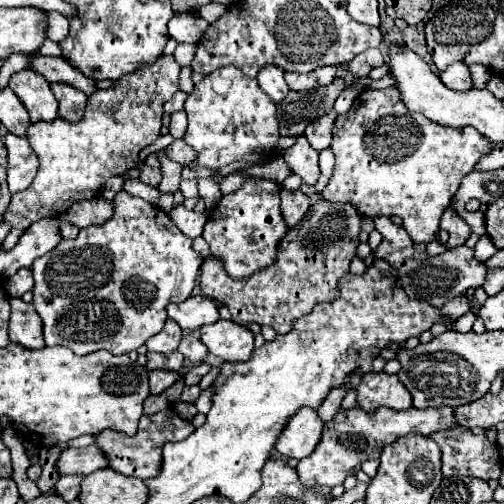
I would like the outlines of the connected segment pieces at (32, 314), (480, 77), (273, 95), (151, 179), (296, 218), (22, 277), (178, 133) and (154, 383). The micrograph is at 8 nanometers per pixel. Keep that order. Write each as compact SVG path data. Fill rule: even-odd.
M10 299L10 323L8 323L8 337L12 343L28 347L28 349L42 349L42 321L32 303L24 303L22 299Z
M472 63L472 65L470 65L470 73L472 73L472 79L474 79L474 83L476 83L478 87L484 87L484 83L492 77L490 71L488 71L484 65L480 65L480 63Z
M264 65L264 69L260 69L260 73L256 75L262 91L268 93L268 97L274 101L274 103L280 103L286 93L290 91L284 77L282 77L282 69L276 67L276 65Z
M150 153L146 157L146 161L144 161L144 165L140 167L140 181L144 181L146 185L158 187L160 185L160 177L162 177L162 171L160 171L158 155L156 153Z
M282 191L282 213L288 227L294 227L304 219L310 209L310 199L302 191Z
M20 269L16 275L6 279L6 293L8 297L20 297L26 291L32 291L34 287L34 279L32 279L32 271L30 269Z
M184 110L176 111L171 114L169 133L174 139L181 140L184 137L187 125L188 117L186 112Z
M150 371L150 393L158 395L164 389L172 387L178 379L182 377L182 373L178 371Z

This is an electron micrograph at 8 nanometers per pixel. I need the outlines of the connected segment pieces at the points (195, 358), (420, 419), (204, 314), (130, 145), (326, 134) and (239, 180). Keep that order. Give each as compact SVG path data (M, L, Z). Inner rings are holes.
M192 333L182 335L180 345L178 345L178 351L180 351L186 359L190 359L192 363L200 363L200 361L204 361L204 359L208 357L208 349L206 349L204 343L202 343L196 335L192 335Z
M354 407L350 411L338 411L338 415L324 425L322 441L318 443L316 451L308 457L304 457L296 471L300 481L306 487L326 485L336 487L342 485L348 475L354 475L360 471L360 465L368 459L380 457L382 449L388 443L394 443L396 439L408 435L408 433L422 433L430 435L436 431L458 427L458 421L454 417L454 409L448 407L428 407L428 409L406 409L406 411L392 411L388 407L380 407L376 413L364 413L360 407Z
M192 295L184 303L168 305L168 317L174 319L182 331L194 331L202 325L216 323L220 319L218 305L206 295Z
M162 55L152 65L142 65L136 73L120 77L110 89L92 93L86 103L86 113L78 123L56 117L48 123L30 125L28 141L40 167L32 185L12 195L12 203L4 213L4 221L12 225L12 231L4 239L2 249L10 251L22 231L34 221L62 215L72 203L94 199L110 177L136 169L140 165L140 151L160 137L162 107L178 91L178 75L180 65L174 55Z
M330 111L326 113L324 117L312 121L306 131L304 131L304 137L308 139L308 143L316 149L316 151L322 151L322 149L328 149L330 147L330 141L332 141L332 125L336 121L336 113Z
M236 171L234 175L228 175L228 177L220 183L220 189L222 189L222 193L232 193L232 191L240 189L246 179L248 179L248 175L242 175L240 171Z

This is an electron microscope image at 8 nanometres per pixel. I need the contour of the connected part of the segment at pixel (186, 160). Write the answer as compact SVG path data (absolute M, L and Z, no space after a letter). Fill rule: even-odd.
M174 141L170 147L166 147L168 159L180 163L182 167L190 167L196 163L196 151L186 141Z

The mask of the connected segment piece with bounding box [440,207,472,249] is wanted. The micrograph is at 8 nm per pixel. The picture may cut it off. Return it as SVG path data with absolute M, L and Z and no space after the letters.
M448 207L446 213L442 215L440 229L444 229L444 231L450 233L450 239L448 239L448 243L446 243L448 249L454 249L454 247L458 247L458 245L464 245L464 241L466 241L468 235L472 233L470 227L464 223L464 219L462 219L452 207Z

